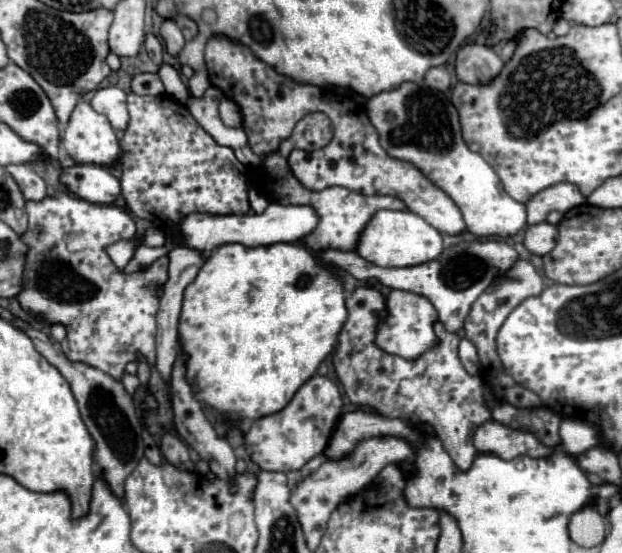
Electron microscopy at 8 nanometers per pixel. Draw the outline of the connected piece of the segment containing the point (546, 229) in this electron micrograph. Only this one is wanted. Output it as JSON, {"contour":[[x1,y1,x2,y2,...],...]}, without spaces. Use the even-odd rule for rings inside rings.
{"contour":[[551,223,529,225,523,243,533,255,547,255,557,243,557,227]]}

